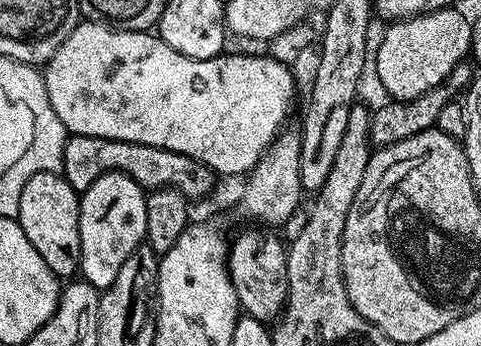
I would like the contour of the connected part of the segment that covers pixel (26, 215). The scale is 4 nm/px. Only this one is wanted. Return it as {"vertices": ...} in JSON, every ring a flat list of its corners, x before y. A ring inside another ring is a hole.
{"vertices":[[36,171,31,181,23,185,23,193,19,197,16,220,21,224,23,233,27,233,27,241,35,245,39,257,47,261,47,269,59,277,76,276,81,266,80,208,79,192,68,183,63,174,56,171]]}

